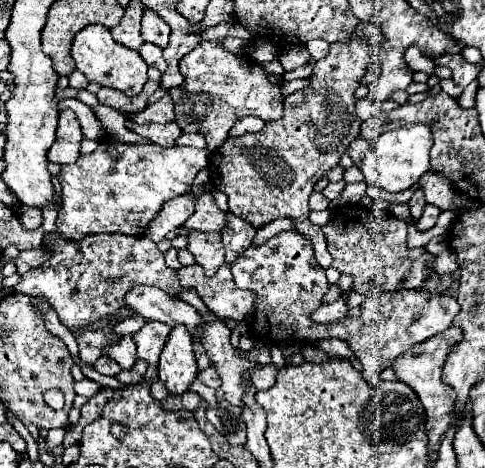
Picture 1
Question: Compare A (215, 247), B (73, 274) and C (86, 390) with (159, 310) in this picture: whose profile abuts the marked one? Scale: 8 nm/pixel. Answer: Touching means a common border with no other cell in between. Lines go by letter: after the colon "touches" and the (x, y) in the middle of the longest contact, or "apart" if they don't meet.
A: apart
B: touches (145, 284)
C: apart

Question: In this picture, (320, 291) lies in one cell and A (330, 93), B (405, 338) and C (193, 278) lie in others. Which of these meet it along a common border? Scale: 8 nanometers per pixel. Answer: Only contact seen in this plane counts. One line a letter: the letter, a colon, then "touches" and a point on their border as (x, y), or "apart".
A: touches (310, 246)
B: touches (359, 330)
C: touches (243, 288)

